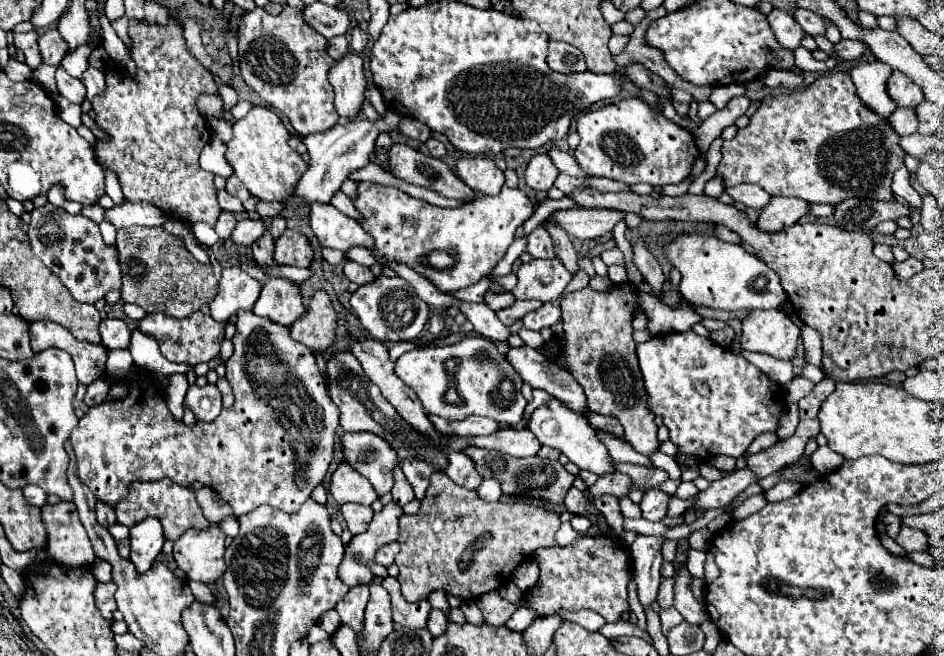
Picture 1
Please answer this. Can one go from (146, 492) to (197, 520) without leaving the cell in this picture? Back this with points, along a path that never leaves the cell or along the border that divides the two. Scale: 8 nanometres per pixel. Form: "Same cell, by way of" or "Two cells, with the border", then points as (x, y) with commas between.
Same cell, by way of (163, 490), (173, 504)

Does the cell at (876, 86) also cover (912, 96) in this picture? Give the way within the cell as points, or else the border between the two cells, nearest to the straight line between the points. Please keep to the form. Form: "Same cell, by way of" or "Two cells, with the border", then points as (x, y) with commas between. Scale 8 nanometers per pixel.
Two cells, with the border (893, 71), (893, 73), (888, 77), (886, 83), (886, 91), (888, 92), (890, 99), (892, 99), (892, 101), (896, 103), (897, 108)

